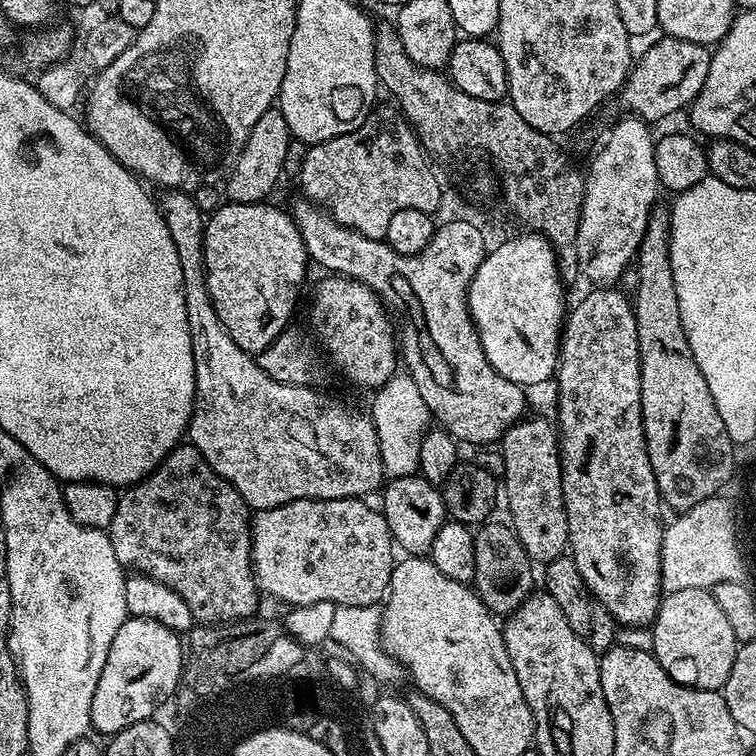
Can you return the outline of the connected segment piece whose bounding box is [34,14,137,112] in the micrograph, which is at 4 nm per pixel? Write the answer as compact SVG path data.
M112 14L100 19L104 20L98 21L81 40L79 37L73 43L70 53L72 68L48 66L37 75L41 75L40 77L35 77L34 83L38 94L42 94L42 98L46 98L46 102L50 102L50 106L58 106L58 110L63 112L72 112L75 109L76 99L79 96L81 99L89 80L106 66L110 66L110 62L114 62L114 58L118 58L118 54L122 54L122 50L129 48L132 41L135 40L137 29L126 26L126 22L122 22L119 16Z

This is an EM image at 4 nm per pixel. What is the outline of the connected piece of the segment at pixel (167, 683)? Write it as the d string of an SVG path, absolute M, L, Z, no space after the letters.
M141 616L125 620L118 634L114 634L114 642L110 642L110 654L106 654L106 666L102 666L102 678L98 678L98 690L94 690L92 728L115 734L123 728L153 717L165 696L172 695L180 683L185 657L186 648L182 643L181 633L162 626L162 622L154 622Z

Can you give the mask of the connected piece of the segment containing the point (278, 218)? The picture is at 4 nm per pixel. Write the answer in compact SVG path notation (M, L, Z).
M272 202L227 203L213 216L209 215L204 225L206 286L210 290L214 310L230 338L234 338L242 351L259 354L289 327L288 319L296 308L296 299L300 296L300 287L304 284L310 257L302 242L302 234L285 209L283 212L282 209L268 204Z

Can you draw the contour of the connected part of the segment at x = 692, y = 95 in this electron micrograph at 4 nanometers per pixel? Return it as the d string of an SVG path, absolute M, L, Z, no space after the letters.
M663 36L657 45L646 51L644 57L633 63L628 79L618 93L618 100L629 108L627 111L633 117L647 122L664 120L683 108L685 111L695 100L710 74L711 61L712 52L705 45Z

